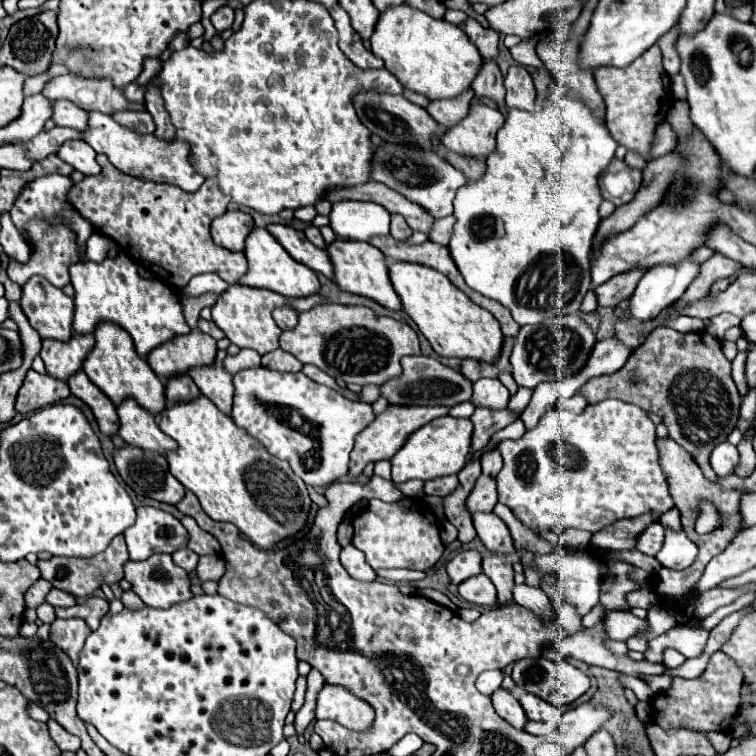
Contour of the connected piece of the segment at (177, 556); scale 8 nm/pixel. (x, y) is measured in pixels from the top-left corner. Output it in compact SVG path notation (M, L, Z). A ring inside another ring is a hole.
M188 548L176 550L176 552L172 554L172 558L174 558L174 564L178 564L180 568L184 568L186 572L192 572L192 570L196 568L196 564L198 564L198 554L194 554L194 552L188 550Z

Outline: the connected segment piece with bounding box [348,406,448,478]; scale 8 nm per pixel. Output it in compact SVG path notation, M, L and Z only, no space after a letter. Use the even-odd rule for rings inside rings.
M388 406L380 416L374 418L374 422L370 426L366 426L358 434L354 450L350 454L348 476L350 478L358 478L362 474L362 470L366 468L366 464L380 462L380 460L390 460L400 450L400 446L406 442L406 438L414 430L418 430L420 426L428 424L430 420L434 420L438 416L446 416L446 414L448 414L446 406L414 406L414 408L408 408L408 406L398 406L398 408L396 406Z

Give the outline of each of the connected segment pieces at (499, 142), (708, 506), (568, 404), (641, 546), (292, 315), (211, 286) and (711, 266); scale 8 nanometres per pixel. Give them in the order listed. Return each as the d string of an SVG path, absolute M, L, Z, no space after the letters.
M555 86L554 97L537 96L535 103L536 108L533 112L522 112L522 110L510 110L508 112L508 118L506 118L504 126L500 128L500 132L496 136L496 148L486 160L486 164L488 164L486 172L476 182L470 182L470 184L458 188L456 198L454 198L454 218L456 218L456 222L454 222L454 230L450 234L450 242L448 242L450 256L456 264L456 268L460 270L466 286L470 286L472 290L504 304L512 312L512 318L520 326L540 324L548 318L574 314L574 312L580 310L582 298L592 288L590 286L590 248L592 248L592 240L594 240L594 234L596 234L598 224L600 224L598 206L604 200L602 194L600 194L598 176L600 176L602 170L606 170L606 166L610 164L610 160L614 158L614 152L618 148L618 142L614 142L614 138L610 136L604 122L598 120L590 112L590 108L586 108L582 102L578 102L570 92L565 91L565 88Z
M700 502L700 512L696 518L696 532L698 534L708 534L716 528L720 528L724 524L722 514L718 512L718 508L712 502Z
M574 394L572 398L558 400L558 404L560 404L560 408L564 406L564 408L570 410L570 412L584 412L584 408L586 408L586 400L582 400L580 394Z
M654 522L654 524L650 524L650 526L642 532L642 538L638 538L638 546L636 546L636 548L638 548L642 554L656 556L658 550L662 548L662 544L664 544L664 536L666 536L664 526L658 524L658 522Z
M280 306L280 308L274 308L272 318L274 318L274 322L276 322L282 330L292 330L292 328L296 326L298 312L296 312L292 306Z
M207 273L194 276L186 286L186 296L200 296L200 294L206 294L207 292L216 292L216 294L222 294L228 290L230 284L226 284L217 274Z
M714 252L712 258L708 258L704 264L700 264L700 272L694 278L694 282L688 286L684 296L678 302L694 302L694 298L702 298L702 294L710 292L710 286L718 278L730 278L734 272L740 272L742 266L738 262L726 258L720 252Z

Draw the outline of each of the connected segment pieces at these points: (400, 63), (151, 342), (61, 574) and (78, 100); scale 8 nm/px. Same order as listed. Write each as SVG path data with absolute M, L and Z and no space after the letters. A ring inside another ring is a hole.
M408 4L390 6L380 12L370 46L372 52L384 60L386 70L392 72L404 88L420 92L430 100L456 98L468 90L482 64L478 48L464 30L446 20L432 18L422 10L410 8Z
M118 254L116 258L104 258L100 264L92 260L70 264L70 282L74 284L76 292L72 318L72 330L76 334L90 334L94 332L98 322L110 320L122 326L132 336L136 352L146 358L148 352L162 342L168 342L178 334L190 332L182 318L182 306L176 294L160 280L140 278L136 262L126 254Z
M116 536L104 552L100 552L100 554L92 556L92 558L58 558L58 556L52 556L48 560L38 560L36 566L38 566L40 574L42 574L42 578L48 580L54 588L66 590L66 592L74 594L76 598L86 598L94 590L98 590L102 584L120 582L124 578L124 564L128 560L130 558L128 558L124 536Z
M66 74L50 80L42 92L52 100L66 98L84 110L98 110L104 114L114 114L120 110L146 110L144 102L130 102L110 78L84 78Z

